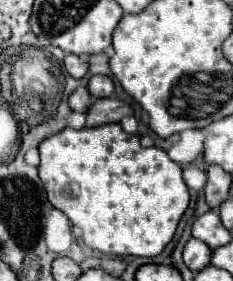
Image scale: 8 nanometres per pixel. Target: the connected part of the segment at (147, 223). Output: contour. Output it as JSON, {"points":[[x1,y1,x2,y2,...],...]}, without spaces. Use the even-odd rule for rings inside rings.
{"points":[[120,124,98,128,64,128,40,144,40,180,54,208,62,210,70,222,82,230,86,246,104,255,124,257,158,256,174,238,180,218,184,216,190,194,182,180,182,168,156,146,144,148,136,134,128,134]]}

